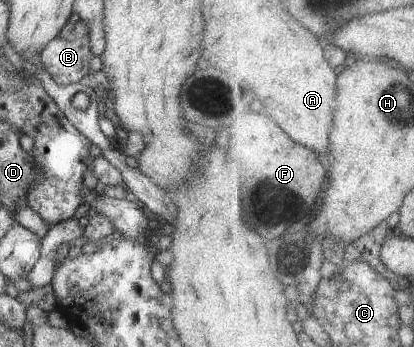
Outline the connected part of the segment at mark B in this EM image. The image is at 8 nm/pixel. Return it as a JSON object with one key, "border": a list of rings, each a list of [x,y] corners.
{"border":[[[79,19],[75,23],[68,22],[61,32],[50,40],[40,52],[40,62],[51,78],[62,85],[79,83],[83,76],[89,76],[89,61],[94,57],[89,48],[90,28],[88,22]]]}

